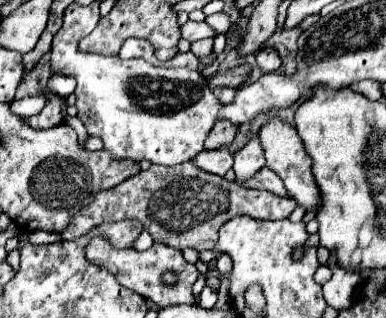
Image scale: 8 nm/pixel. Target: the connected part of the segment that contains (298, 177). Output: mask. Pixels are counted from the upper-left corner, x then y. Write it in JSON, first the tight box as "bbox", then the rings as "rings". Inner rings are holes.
{"bbox":[260,120,320,210],"rings":[[[270,120],[262,130],[260,130],[260,144],[262,144],[262,150],[266,154],[266,166],[270,170],[274,170],[282,182],[286,184],[286,190],[288,194],[300,204],[304,206],[306,210],[318,210],[318,204],[320,204],[320,192],[318,192],[318,186],[312,178],[312,172],[310,172],[310,164],[312,160],[306,156],[304,152],[304,146],[302,146],[302,140],[296,132],[296,128],[292,128],[290,124],[284,124],[284,120]]]}

